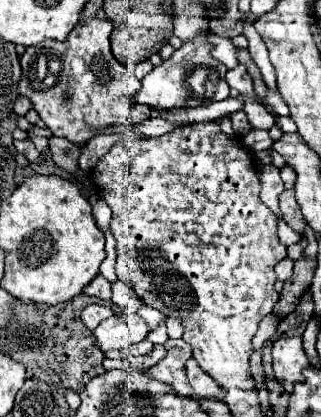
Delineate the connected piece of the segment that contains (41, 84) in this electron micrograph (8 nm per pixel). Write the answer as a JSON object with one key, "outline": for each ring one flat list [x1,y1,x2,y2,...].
{"outline":[[97,16,85,26,77,24,65,42,45,40,37,46,29,46,21,56,23,78,19,82,19,94,33,102,33,108,53,136,67,138,75,146,85,146,109,126,137,126,155,116,153,108,135,100,141,82,135,78,133,70,111,54,111,26,113,24,105,16]]}

